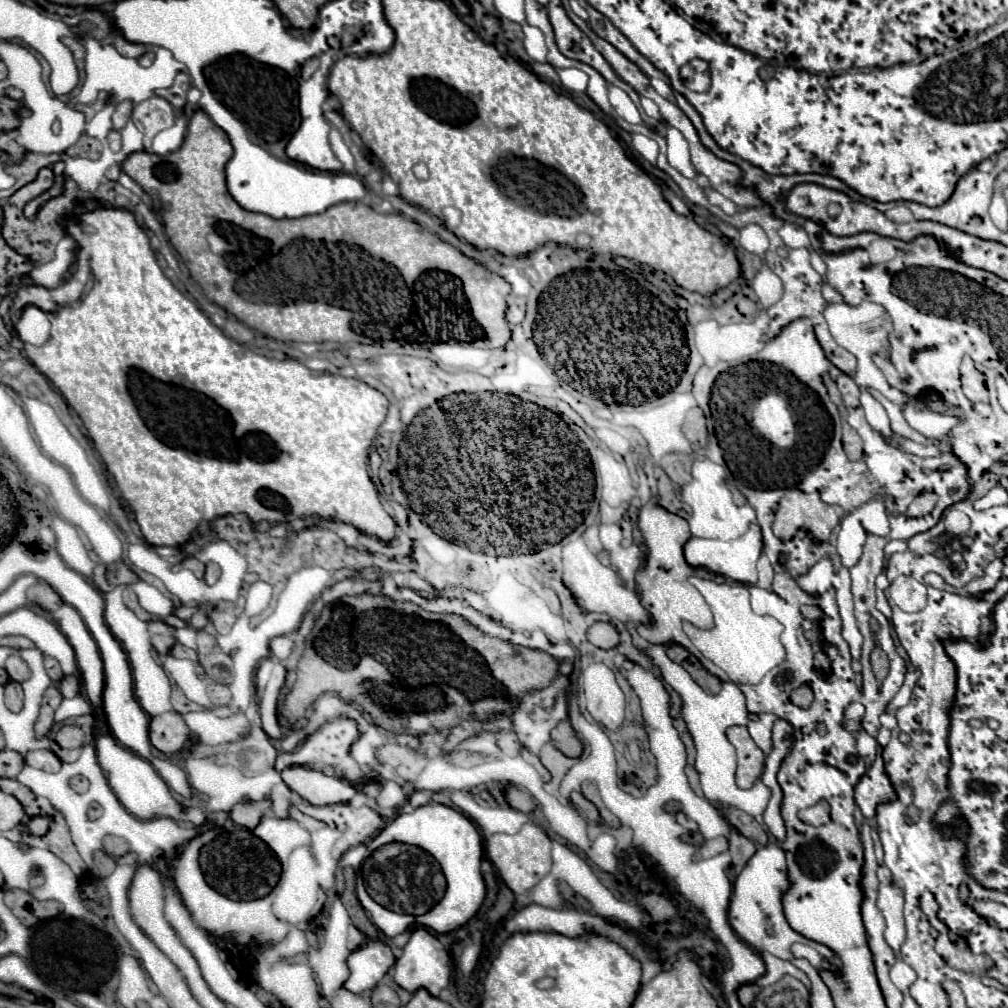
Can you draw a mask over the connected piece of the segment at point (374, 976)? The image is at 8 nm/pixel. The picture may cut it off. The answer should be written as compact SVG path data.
M367 940L347 958L351 976L345 982L349 992L363 992L377 986L385 972L395 964L395 954L385 940Z

